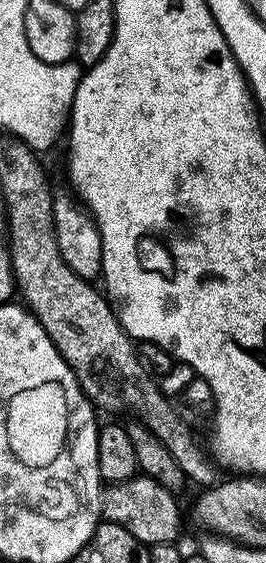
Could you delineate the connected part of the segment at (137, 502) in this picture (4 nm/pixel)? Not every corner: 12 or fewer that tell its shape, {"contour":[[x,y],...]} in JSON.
{"contour":[[140,475],[104,492],[103,516],[144,547],[180,540],[172,490]]}

